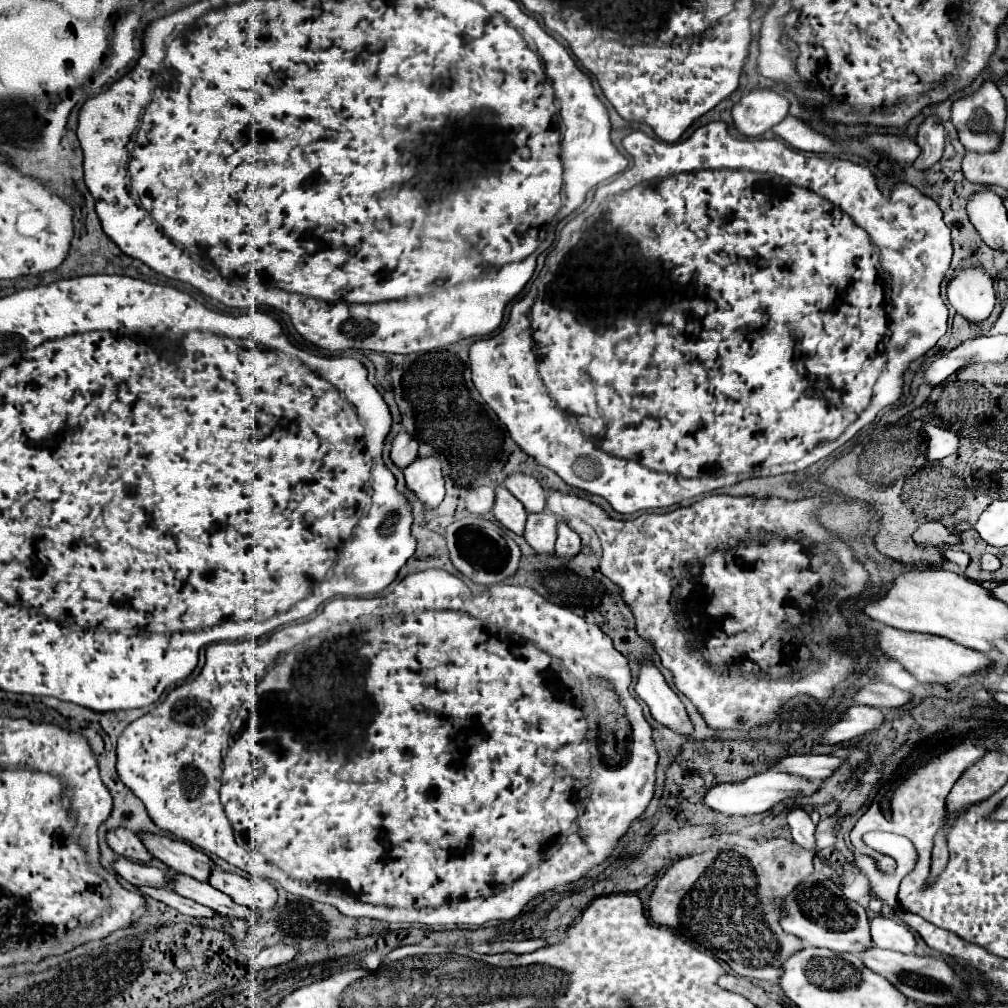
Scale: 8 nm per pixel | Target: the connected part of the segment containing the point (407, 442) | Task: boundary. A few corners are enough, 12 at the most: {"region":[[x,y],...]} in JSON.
{"region":[[406,431],[392,439],[392,461],[404,469],[418,457],[418,443]]}

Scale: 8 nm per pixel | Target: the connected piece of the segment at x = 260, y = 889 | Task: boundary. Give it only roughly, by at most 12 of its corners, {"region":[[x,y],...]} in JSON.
{"region":[[212,871],[208,883],[234,903],[268,911],[278,899],[268,881]]}

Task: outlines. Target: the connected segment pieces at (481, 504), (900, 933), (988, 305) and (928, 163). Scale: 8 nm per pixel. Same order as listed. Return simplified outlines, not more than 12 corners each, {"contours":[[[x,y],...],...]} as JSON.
{"contours":[[[476,487],[466,497],[470,513],[486,513],[494,505],[492,487]],[[876,915],[872,941],[880,949],[916,953],[906,925]],[[982,265],[954,273],[948,301],[968,321],[994,305],[994,275]],[[938,117],[918,125],[920,155],[914,167],[932,167],[944,151],[946,131]]]}

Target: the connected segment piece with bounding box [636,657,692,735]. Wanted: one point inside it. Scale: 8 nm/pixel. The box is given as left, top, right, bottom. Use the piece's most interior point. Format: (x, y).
(666, 708)

